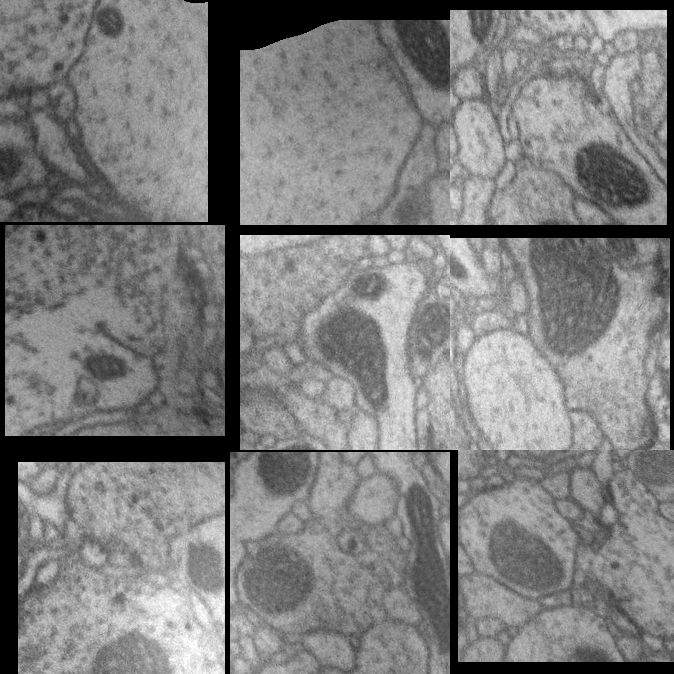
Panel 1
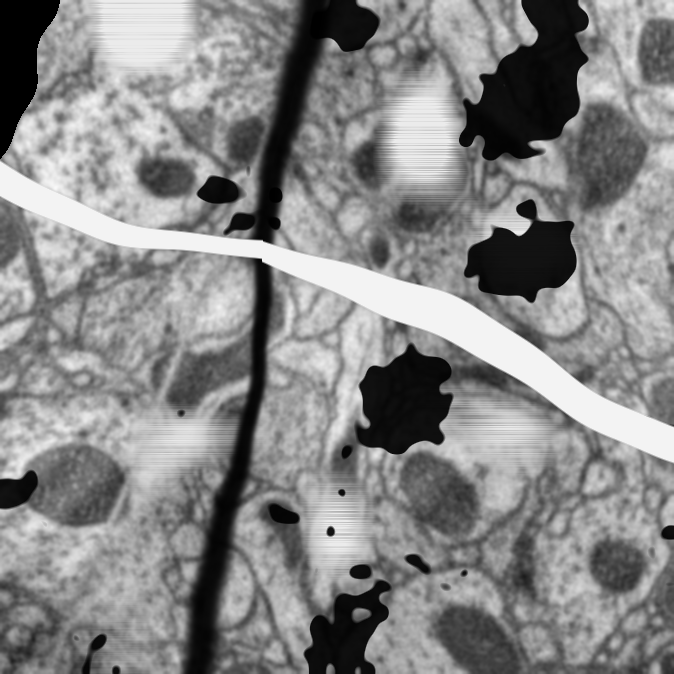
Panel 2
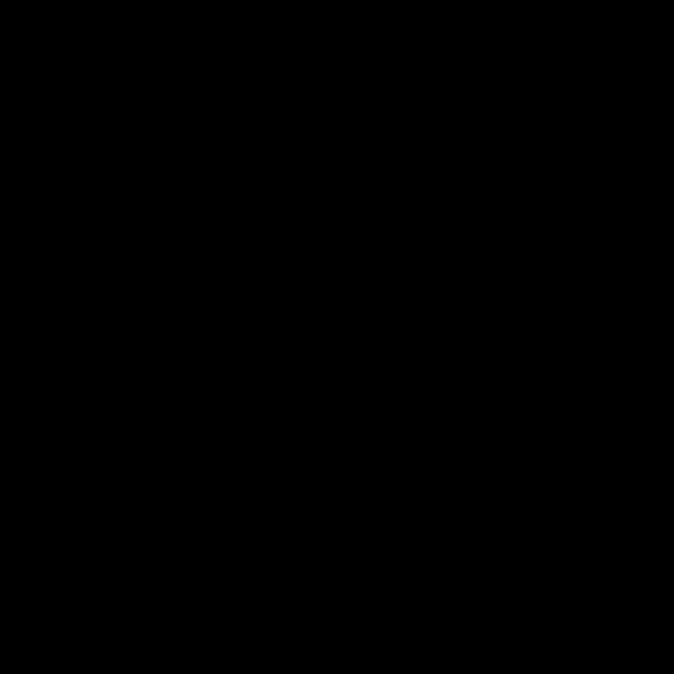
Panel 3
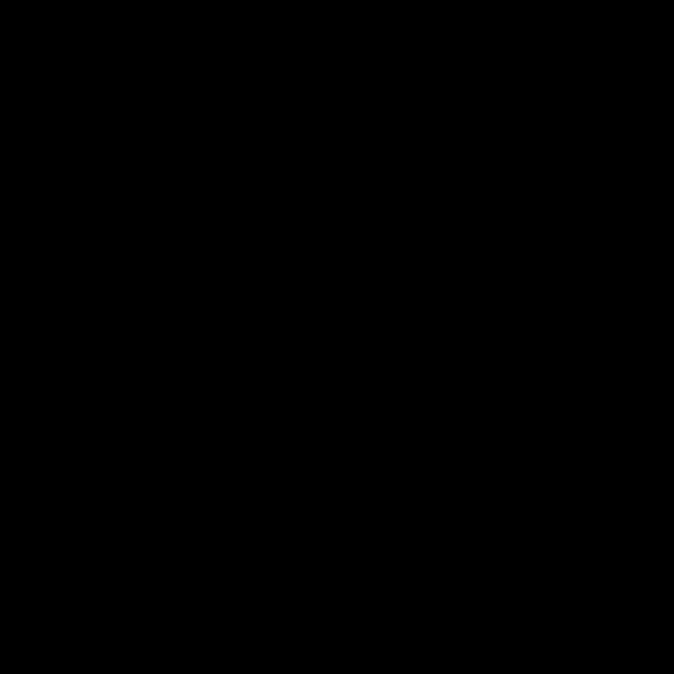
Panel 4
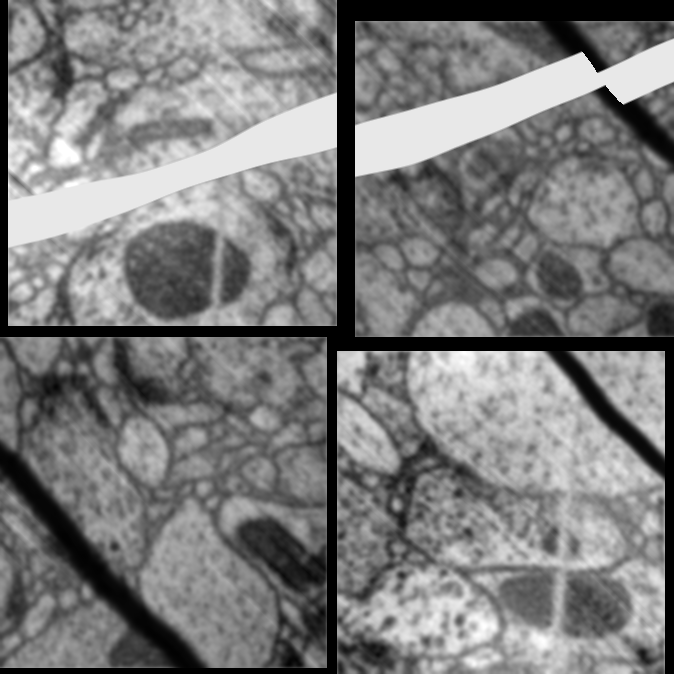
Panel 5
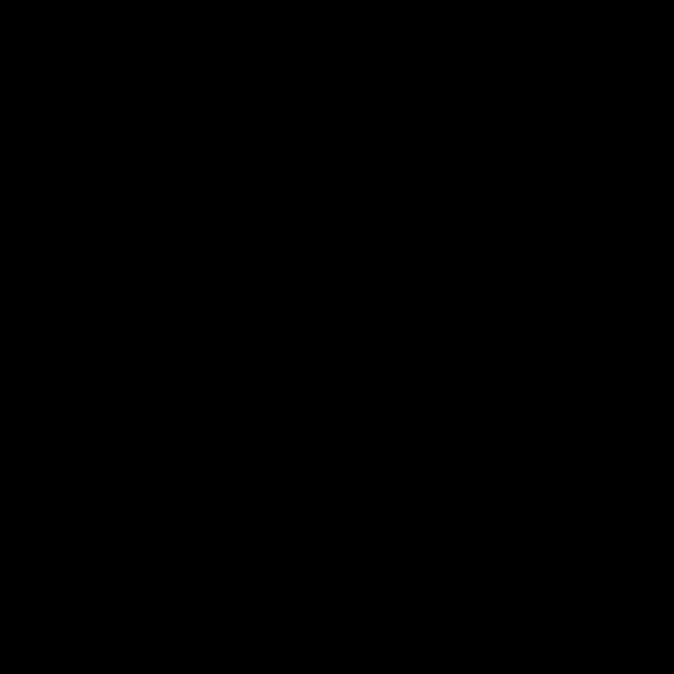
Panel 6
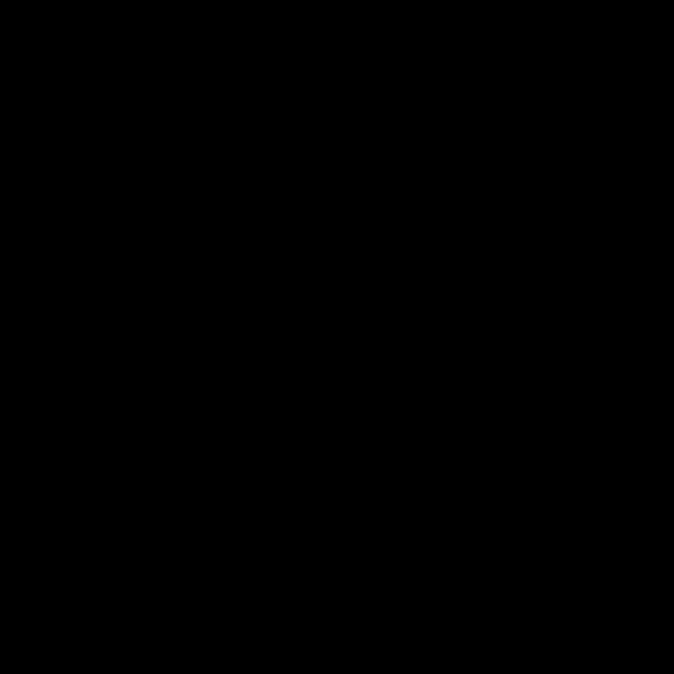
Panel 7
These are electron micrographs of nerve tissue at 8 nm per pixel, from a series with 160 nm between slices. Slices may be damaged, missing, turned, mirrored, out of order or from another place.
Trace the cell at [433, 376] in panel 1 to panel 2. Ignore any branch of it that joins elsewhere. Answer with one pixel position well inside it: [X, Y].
[451, 269]

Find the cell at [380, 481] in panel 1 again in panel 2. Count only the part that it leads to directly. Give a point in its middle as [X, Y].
[322, 364]

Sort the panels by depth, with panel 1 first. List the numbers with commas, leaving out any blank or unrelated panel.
1, 2, 5

